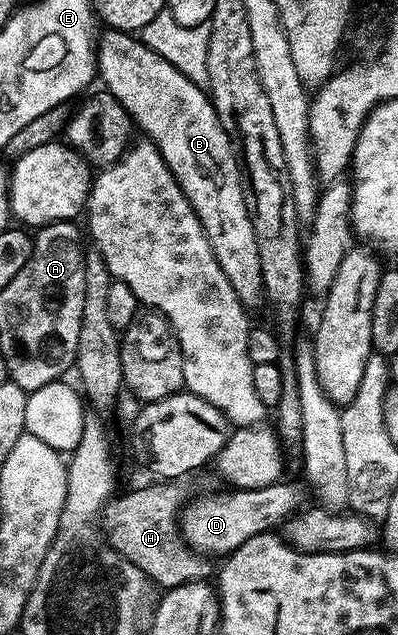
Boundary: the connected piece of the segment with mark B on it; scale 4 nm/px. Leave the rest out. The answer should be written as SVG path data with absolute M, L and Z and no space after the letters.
M106 28L100 34L97 42L97 72L99 81L105 84L102 86L129 113L132 124L136 128L138 125L145 132L142 134L157 146L171 175L175 175L237 300L246 307L259 304L263 301L265 284L259 261L259 243L255 239L255 227L251 227L251 215L247 211L245 192L241 186L241 168L237 165L237 154L229 139L229 132L223 127L208 92L202 86L191 83L191 79L187 79L179 67L167 63L167 59L163 59L163 55L159 55L151 46L123 29Z

